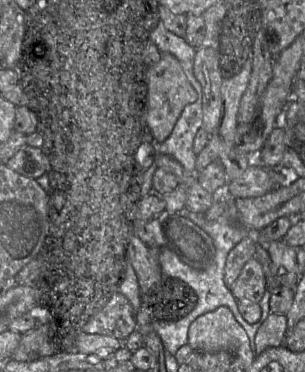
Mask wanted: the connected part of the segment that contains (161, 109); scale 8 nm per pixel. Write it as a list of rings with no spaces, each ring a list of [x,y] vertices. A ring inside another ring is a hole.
[[[161,53],[159,62],[147,67],[146,81],[146,122],[155,142],[160,144],[171,134],[183,109],[196,101],[197,93],[188,81],[180,62],[170,53]]]

